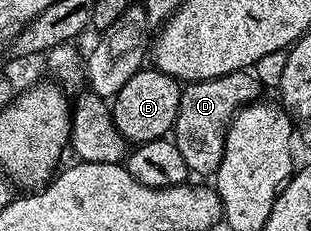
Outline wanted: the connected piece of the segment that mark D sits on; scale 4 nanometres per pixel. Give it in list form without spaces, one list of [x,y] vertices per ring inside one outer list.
[[[249,70],[231,72],[210,80],[187,82],[179,99],[178,115],[173,125],[172,139],[182,153],[182,159],[191,174],[215,174],[221,165],[225,149],[225,137],[234,115],[247,104],[257,100],[262,92],[260,81]]]

